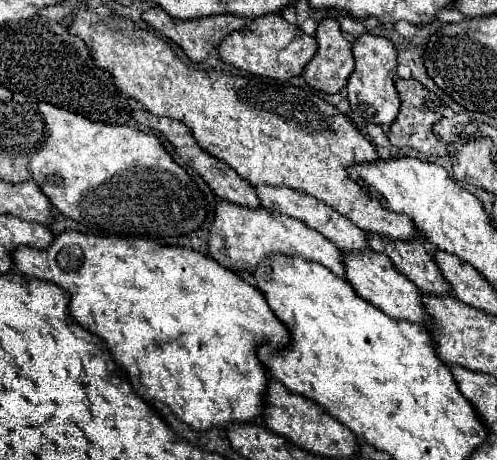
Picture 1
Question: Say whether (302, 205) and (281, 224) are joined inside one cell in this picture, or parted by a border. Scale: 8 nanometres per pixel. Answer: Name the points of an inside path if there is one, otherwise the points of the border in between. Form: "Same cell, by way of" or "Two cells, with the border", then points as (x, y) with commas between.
Two cells, with the border (261, 206), (267, 210), (289, 215), (294, 219), (298, 219), (298, 221), (302, 221), (302, 223), (318, 231), (319, 234), (322, 234), (338, 247)

